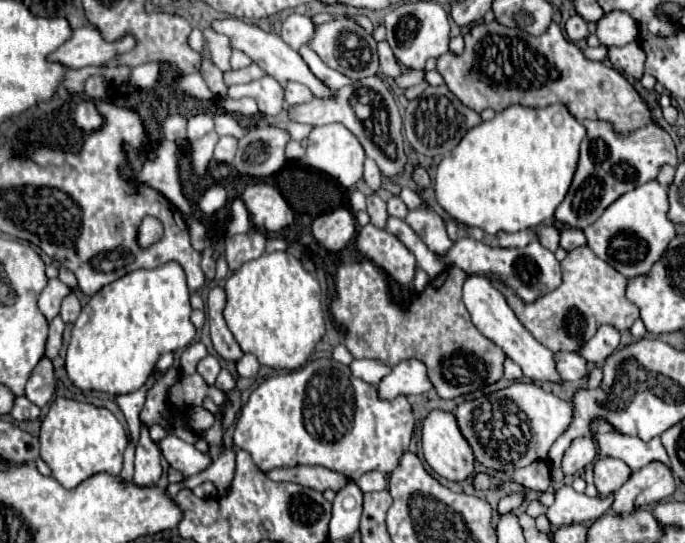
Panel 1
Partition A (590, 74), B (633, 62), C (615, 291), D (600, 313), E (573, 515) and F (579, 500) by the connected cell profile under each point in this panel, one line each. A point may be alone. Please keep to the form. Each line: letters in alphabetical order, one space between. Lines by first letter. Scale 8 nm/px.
A
B
C D
E F

